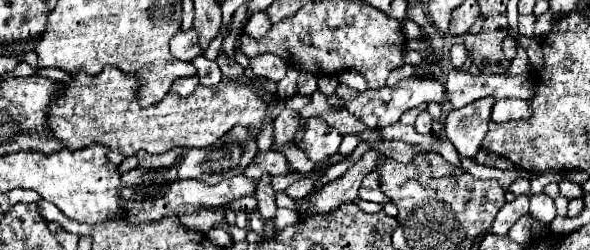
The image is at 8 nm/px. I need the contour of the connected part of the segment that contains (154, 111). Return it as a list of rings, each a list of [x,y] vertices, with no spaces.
[[[107,65],[99,75],[75,73],[73,83],[67,85],[65,97],[49,109],[49,125],[67,149],[85,149],[103,143],[111,149],[113,163],[119,165],[125,157],[139,149],[149,153],[165,153],[171,147],[209,147],[237,125],[247,129],[261,129],[267,119],[269,103],[263,101],[253,83],[223,79],[217,87],[197,87],[191,97],[169,93],[163,101],[141,107],[137,99],[137,75],[119,71]]]

